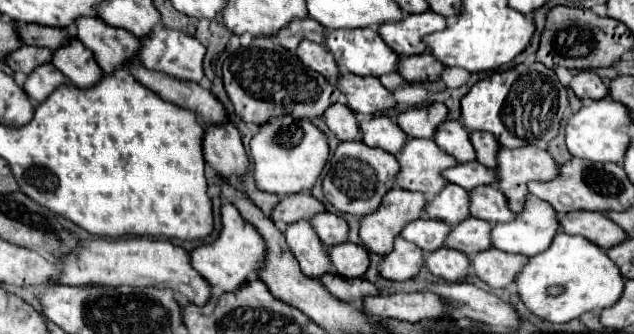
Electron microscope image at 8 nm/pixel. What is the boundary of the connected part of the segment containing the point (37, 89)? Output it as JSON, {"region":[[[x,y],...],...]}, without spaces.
{"region":[[[46,63],[46,65],[40,65],[38,69],[34,69],[32,75],[28,75],[24,91],[30,95],[32,101],[42,103],[54,89],[58,89],[66,81],[68,79],[64,73],[60,73],[52,63]]]}

